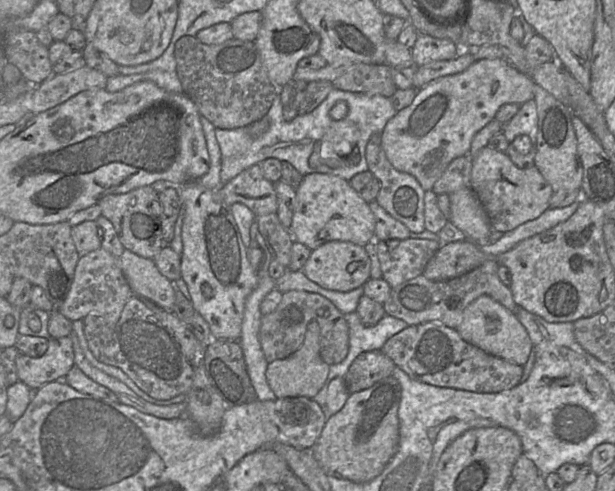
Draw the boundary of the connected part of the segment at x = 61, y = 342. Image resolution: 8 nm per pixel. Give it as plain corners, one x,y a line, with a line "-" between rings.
48,337
48,348
39,357
19,353
16,357
18,380
37,390
52,381
62,381
74,366
72,339

